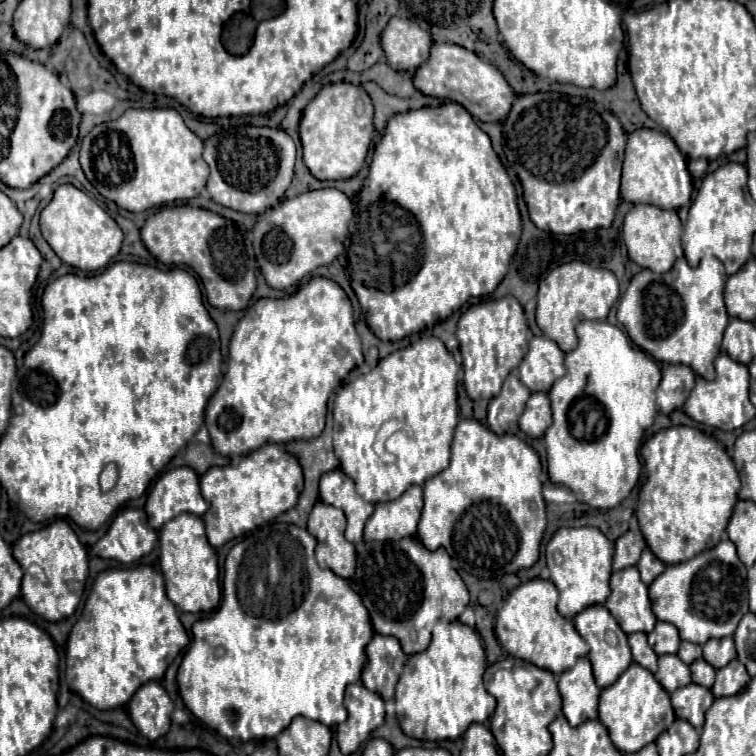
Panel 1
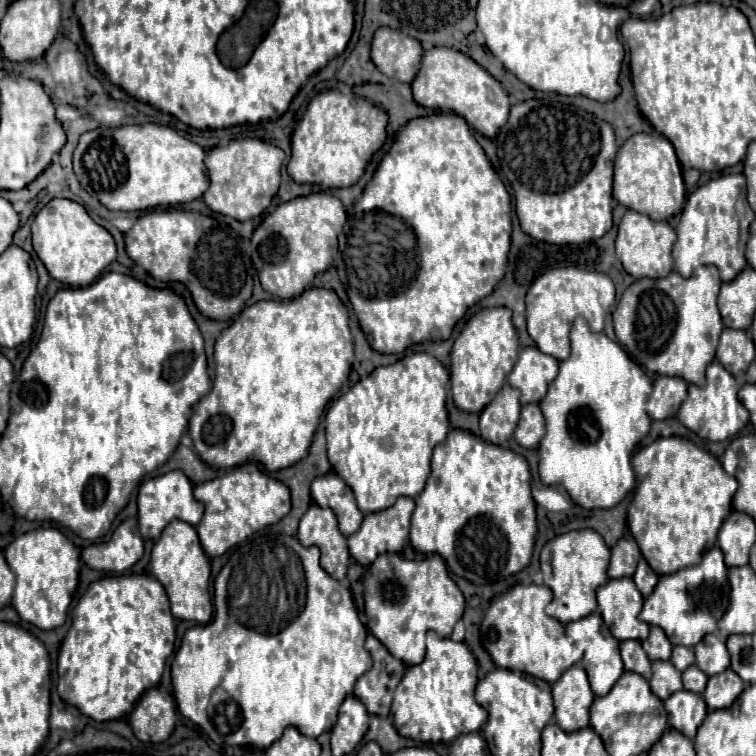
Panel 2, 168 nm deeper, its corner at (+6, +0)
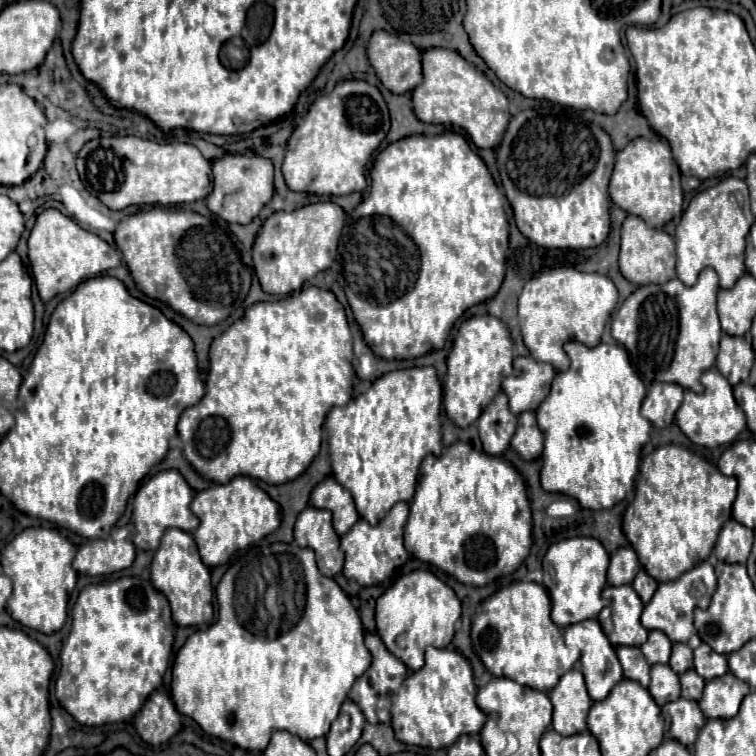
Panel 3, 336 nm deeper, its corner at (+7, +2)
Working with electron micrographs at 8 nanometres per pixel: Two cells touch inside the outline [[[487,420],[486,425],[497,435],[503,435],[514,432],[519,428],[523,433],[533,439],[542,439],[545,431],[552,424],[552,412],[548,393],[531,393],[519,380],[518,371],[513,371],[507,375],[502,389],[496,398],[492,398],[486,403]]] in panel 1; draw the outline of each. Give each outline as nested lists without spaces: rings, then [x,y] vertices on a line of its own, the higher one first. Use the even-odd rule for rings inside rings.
[[[513,369],[505,378],[499,396],[486,403],[488,428],[497,435],[514,432],[529,397],[529,388],[521,383],[518,371]]]
[[[531,393],[523,415],[518,420],[517,428],[530,438],[542,439],[550,424],[552,424],[552,412],[548,393]]]

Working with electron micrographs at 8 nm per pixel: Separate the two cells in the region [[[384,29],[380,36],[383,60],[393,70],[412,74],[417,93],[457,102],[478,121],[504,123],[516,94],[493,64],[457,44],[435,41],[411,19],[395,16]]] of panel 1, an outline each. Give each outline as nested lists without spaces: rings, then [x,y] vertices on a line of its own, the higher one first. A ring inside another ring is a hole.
[[[395,16],[384,29],[380,36],[383,60],[393,70],[414,75],[429,59],[432,44],[436,41],[411,19]]]
[[[436,41],[432,44],[427,62],[412,77],[417,93],[457,102],[465,107],[471,117],[481,122],[504,123],[516,100],[513,88],[493,64],[457,44]]]

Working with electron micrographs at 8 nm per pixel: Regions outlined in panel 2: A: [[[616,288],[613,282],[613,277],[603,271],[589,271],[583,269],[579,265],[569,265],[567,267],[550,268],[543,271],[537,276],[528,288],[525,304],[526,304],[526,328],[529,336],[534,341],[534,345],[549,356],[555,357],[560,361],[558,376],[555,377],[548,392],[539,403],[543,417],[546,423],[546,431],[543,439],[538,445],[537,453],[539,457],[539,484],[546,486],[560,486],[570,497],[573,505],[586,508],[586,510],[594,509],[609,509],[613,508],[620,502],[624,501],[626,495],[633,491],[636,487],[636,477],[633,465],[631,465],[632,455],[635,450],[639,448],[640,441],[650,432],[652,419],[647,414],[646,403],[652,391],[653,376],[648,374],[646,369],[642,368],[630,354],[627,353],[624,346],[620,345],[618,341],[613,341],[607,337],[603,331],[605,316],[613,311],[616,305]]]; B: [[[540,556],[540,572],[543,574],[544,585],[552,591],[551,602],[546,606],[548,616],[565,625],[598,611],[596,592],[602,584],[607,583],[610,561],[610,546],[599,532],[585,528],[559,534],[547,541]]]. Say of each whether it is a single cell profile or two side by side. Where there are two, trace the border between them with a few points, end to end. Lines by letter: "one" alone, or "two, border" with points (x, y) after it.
A: two, border (602, 331), (594, 331), (581, 316), (578, 316), (569, 328), (569, 355), (560, 361)
B: one

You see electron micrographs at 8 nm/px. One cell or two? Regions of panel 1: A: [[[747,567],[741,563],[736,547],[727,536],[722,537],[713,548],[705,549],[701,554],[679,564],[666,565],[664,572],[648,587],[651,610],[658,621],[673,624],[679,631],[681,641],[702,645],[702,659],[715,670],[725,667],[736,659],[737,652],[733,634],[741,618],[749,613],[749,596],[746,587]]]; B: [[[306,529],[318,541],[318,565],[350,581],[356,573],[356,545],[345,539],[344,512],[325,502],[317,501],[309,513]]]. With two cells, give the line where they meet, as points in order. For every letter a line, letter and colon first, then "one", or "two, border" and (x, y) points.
A: two, border (731, 637), (713, 637), (701, 644)
B: one

